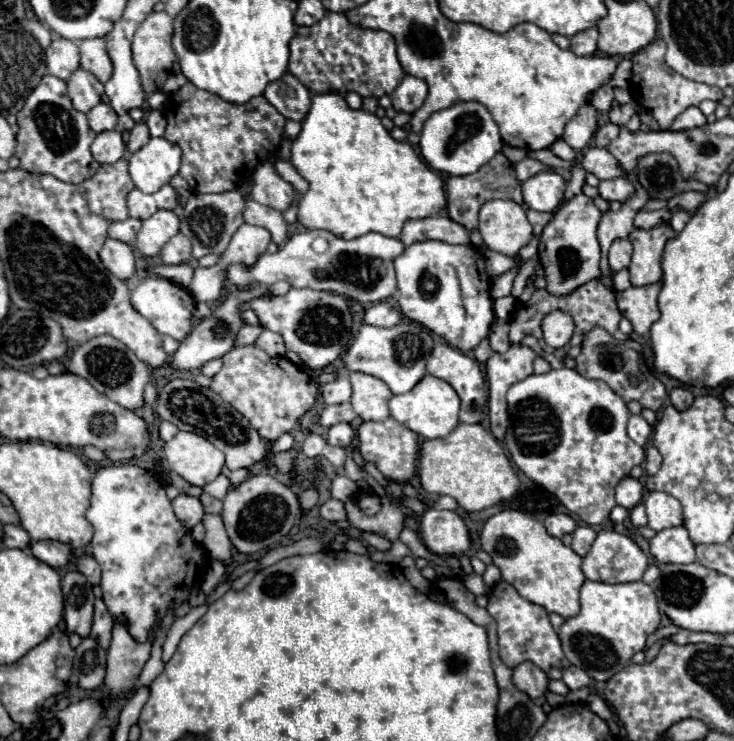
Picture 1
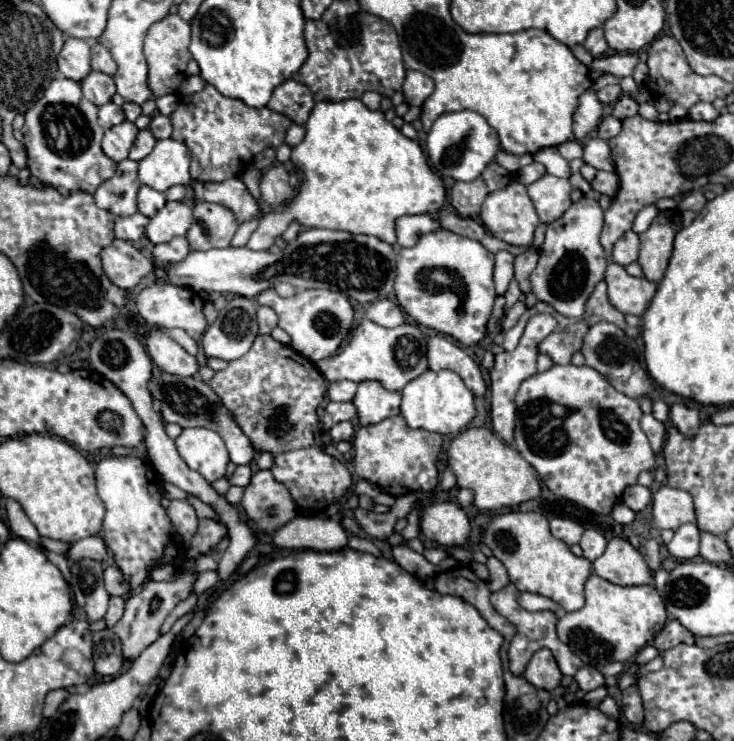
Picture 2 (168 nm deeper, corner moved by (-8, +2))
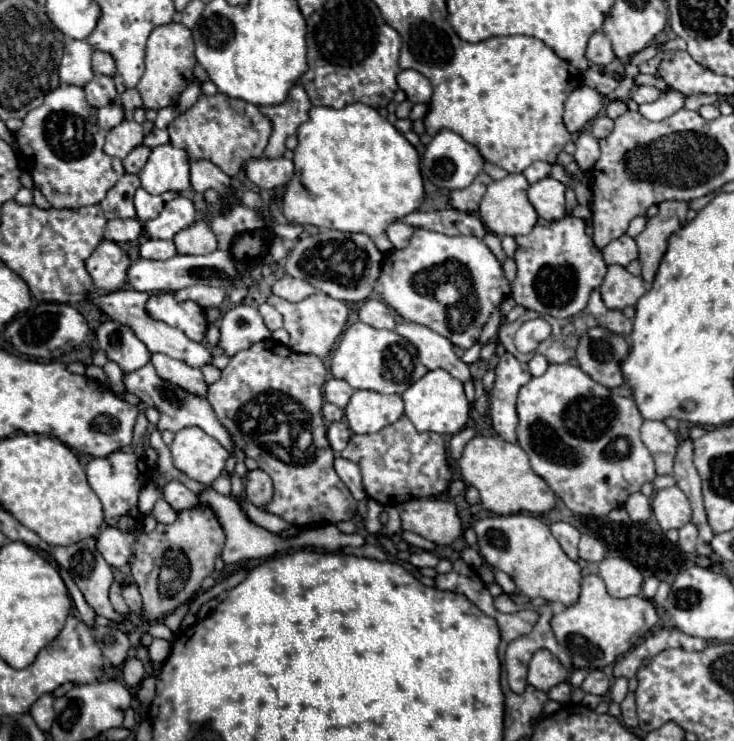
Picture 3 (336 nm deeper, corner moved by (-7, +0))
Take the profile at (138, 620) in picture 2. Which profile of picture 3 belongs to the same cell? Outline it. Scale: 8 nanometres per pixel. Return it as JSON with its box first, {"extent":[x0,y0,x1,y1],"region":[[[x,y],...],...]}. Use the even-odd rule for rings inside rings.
{"extent":[131,504,225,620],"region":[[[197,504],[195,508],[189,510],[181,510],[177,512],[177,520],[173,524],[157,524],[157,528],[147,534],[147,536],[139,536],[137,544],[135,544],[135,562],[131,564],[131,572],[133,572],[133,580],[139,586],[139,592],[143,596],[143,620],[159,620],[163,618],[167,612],[175,610],[181,602],[189,600],[191,596],[195,596],[195,592],[201,588],[203,578],[211,576],[213,572],[213,564],[215,558],[221,554],[225,546],[225,532],[217,520],[217,516],[213,514],[213,510],[207,504]],[[167,548],[173,550],[181,550],[185,552],[185,556],[189,558],[189,580],[185,584],[185,588],[181,592],[177,592],[175,596],[161,596],[159,594],[159,568],[163,562],[163,552]]]}

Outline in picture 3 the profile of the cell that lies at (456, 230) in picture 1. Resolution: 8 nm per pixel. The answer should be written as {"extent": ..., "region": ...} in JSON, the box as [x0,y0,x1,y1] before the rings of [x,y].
{"extent":[387,222,415,248],"region":[[[393,222],[387,226],[387,238],[389,242],[395,246],[395,248],[405,248],[407,246],[407,240],[411,236],[415,228],[413,226],[407,226],[407,224],[401,224],[401,222]]]}

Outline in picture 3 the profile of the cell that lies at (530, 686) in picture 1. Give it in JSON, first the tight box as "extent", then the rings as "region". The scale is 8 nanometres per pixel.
{"extent":[527,650,569,692],"region":[[[547,650],[535,652],[531,664],[529,664],[529,676],[527,682],[543,692],[549,692],[553,686],[565,682],[569,678],[569,670],[563,668],[563,664]]]}

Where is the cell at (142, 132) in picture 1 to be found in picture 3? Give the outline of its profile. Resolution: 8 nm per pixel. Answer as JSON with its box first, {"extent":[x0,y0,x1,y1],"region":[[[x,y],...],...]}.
{"extent":[123,146,151,174],"region":[[[137,146],[137,148],[133,148],[131,154],[123,160],[125,172],[127,172],[127,174],[139,174],[139,170],[145,166],[149,154],[151,154],[151,150],[149,150],[147,146]]]}

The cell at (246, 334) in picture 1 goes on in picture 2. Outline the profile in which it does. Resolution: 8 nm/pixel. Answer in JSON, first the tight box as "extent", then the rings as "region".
{"extent":[258,306,278,334],"region":[[[260,306],[258,308],[258,334],[270,334],[278,324],[278,318],[274,314],[272,308],[266,308],[266,306]]]}

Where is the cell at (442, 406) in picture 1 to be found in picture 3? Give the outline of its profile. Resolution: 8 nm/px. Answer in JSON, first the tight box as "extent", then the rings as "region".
{"extent":[401,370,469,434],"region":[[[431,370],[419,382],[415,382],[407,392],[401,394],[405,402],[405,416],[413,422],[419,432],[437,432],[437,434],[457,434],[463,430],[469,418],[469,402],[463,392],[463,382],[453,378],[447,370]]]}

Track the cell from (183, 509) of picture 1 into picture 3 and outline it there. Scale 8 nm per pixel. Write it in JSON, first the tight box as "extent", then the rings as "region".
{"extent":[151,498,177,524],"region":[[[159,498],[159,500],[155,502],[151,514],[155,516],[157,522],[163,522],[163,524],[171,524],[171,522],[175,520],[175,516],[177,516],[177,512],[175,512],[163,498]]]}

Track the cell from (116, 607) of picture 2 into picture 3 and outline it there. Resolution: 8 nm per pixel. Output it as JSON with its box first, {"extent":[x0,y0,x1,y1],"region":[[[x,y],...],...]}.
{"extent":[109,582,129,612],"region":[[[113,582],[111,590],[109,590],[109,600],[111,600],[111,604],[113,604],[113,608],[117,612],[129,612],[129,608],[127,608],[123,596],[121,596],[121,588],[123,588],[121,582]]]}

